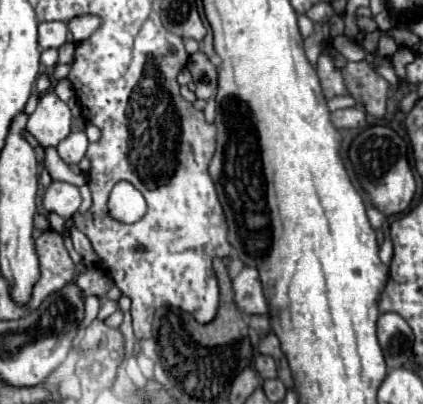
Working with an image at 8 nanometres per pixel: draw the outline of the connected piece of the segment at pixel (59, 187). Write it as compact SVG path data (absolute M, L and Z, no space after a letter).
M53 181L43 195L43 209L45 211L55 211L61 217L71 217L81 205L81 193L75 185L63 183L63 181Z

